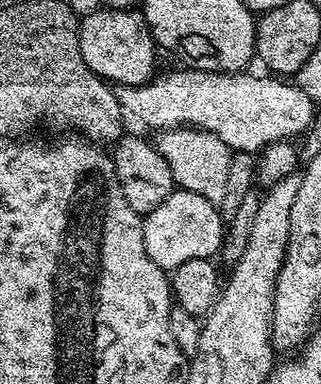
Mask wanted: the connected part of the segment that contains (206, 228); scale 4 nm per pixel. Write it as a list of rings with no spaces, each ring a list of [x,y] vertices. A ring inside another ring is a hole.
[[[173,188],[172,194],[162,199],[154,211],[143,214],[142,220],[146,255],[165,271],[182,267],[182,263],[190,263],[190,259],[215,258],[224,244],[226,222],[220,216],[217,202],[202,199],[202,195],[194,195],[194,191]]]

